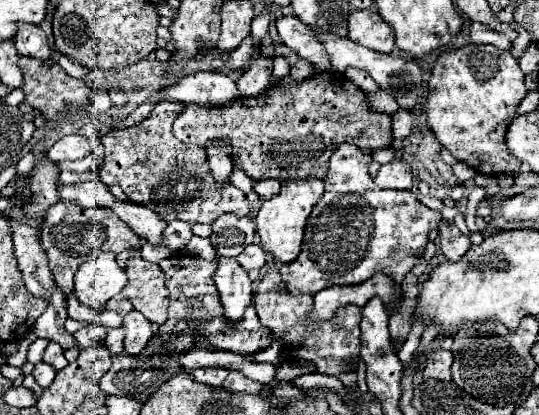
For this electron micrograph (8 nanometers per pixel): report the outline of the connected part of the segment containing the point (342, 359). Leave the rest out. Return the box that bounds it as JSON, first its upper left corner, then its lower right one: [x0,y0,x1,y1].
[254,268,360,388]

